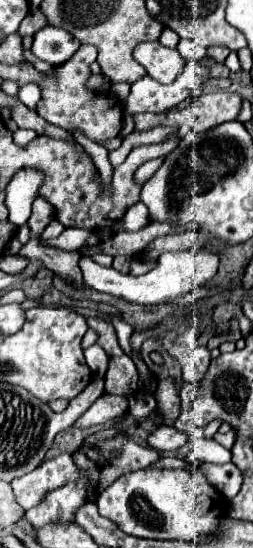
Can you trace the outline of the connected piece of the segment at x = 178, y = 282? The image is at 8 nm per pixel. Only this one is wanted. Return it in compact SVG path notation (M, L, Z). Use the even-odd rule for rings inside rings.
M188 249L188 251L166 251L158 257L158 263L152 271L136 277L136 275L124 275L116 271L113 267L102 267L96 265L90 257L80 259L80 269L84 275L84 283L96 291L104 291L110 295L124 297L134 303L142 305L156 305L156 303L166 303L176 297L182 297L190 293L196 287L204 287L214 275L218 273L218 255L202 249Z

